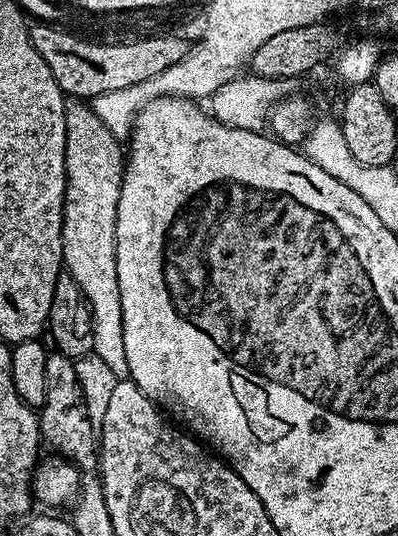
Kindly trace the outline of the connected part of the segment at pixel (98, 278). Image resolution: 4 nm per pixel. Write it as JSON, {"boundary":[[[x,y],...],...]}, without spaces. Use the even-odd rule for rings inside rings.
{"boundary":[[[82,101],[66,105],[66,205],[62,209],[62,261],[91,307],[93,352],[119,379],[129,376],[128,357],[124,354],[124,313],[120,309],[120,281],[116,277],[116,209],[120,201],[124,147],[110,129],[96,117],[93,106]]]}

